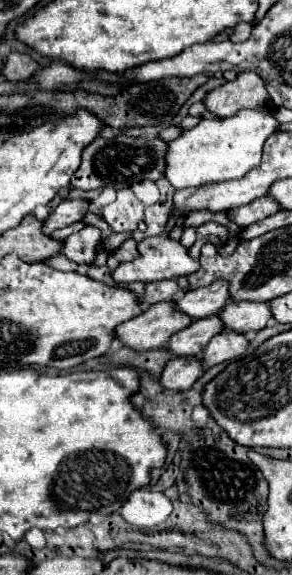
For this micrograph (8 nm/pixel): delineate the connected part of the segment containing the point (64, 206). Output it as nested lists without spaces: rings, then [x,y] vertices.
[[[61,200],[61,204],[43,220],[43,232],[51,234],[57,228],[79,222],[89,210],[87,200]]]

